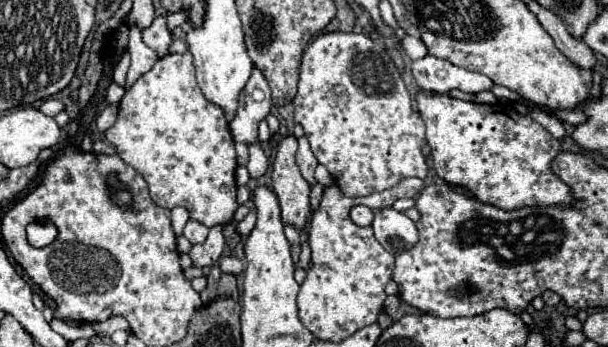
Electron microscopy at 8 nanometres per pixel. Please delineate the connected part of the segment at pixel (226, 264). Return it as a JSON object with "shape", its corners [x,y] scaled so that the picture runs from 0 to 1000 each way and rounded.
{"shape":[[[390,741],[360,746],[360,769],[363,769],[367,787],[383,787],[383,793],[393,793],[400,781],[400,758]]]}

